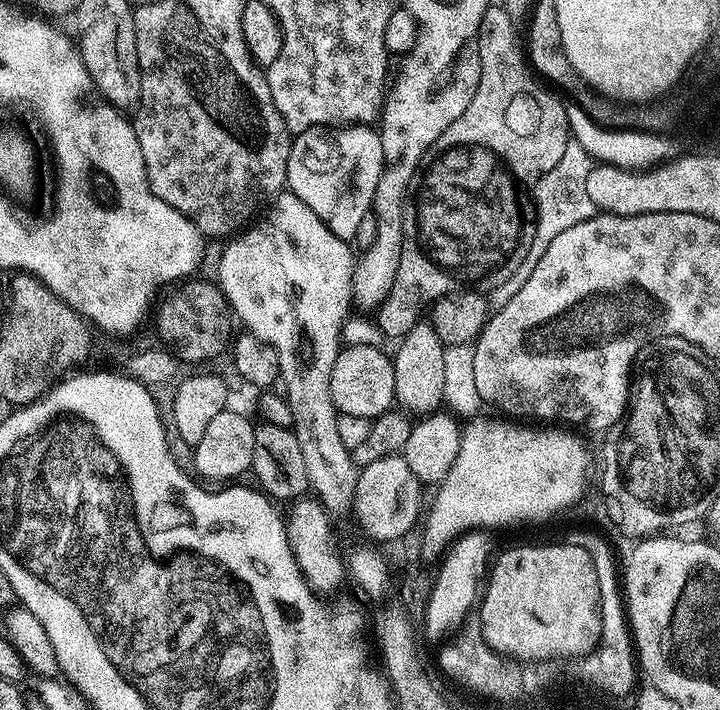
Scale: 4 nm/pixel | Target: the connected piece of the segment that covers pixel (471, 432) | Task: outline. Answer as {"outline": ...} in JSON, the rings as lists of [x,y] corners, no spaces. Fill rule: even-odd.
{"outline":[[[496,419],[500,420],[472,420],[463,425],[458,458],[435,489],[432,509],[427,509],[423,521],[425,549],[447,549],[457,537],[473,529],[544,520],[563,508],[571,509],[585,492],[590,480],[588,448],[575,431],[560,426],[527,428],[524,422]]]}

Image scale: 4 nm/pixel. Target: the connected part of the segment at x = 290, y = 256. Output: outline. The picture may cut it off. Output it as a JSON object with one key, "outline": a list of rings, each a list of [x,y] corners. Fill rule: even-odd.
{"outline":[[[287,190],[281,192],[279,196],[275,197],[275,199],[267,205],[266,211],[255,223],[245,227],[239,234],[233,235],[225,244],[228,245],[225,246],[224,253],[220,256],[220,277],[218,277],[220,289],[224,291],[224,296],[228,299],[228,306],[232,309],[235,319],[239,321],[239,323],[241,320],[241,322],[248,327],[245,329],[247,329],[251,335],[256,336],[262,342],[266,342],[278,354],[280,380],[282,381],[282,385],[284,384],[282,392],[288,401],[290,410],[293,411],[293,424],[291,429],[296,433],[298,446],[302,446],[302,459],[306,465],[308,487],[314,493],[315,499],[323,504],[324,509],[329,512],[329,514],[337,514],[336,512],[351,513],[356,502],[358,467],[355,461],[352,460],[352,453],[349,448],[342,446],[342,442],[338,438],[338,413],[334,402],[330,398],[330,370],[334,366],[334,358],[340,353],[342,347],[342,329],[345,320],[350,316],[350,310],[348,310],[348,308],[351,309],[353,307],[352,270],[354,267],[354,252],[352,256],[351,250],[348,249],[351,247],[349,247],[345,241],[339,240],[300,198]]]}

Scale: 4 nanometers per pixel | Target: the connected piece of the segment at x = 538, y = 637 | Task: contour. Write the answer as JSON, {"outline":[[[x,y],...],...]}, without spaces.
{"outline":[[[571,542],[524,544],[521,548],[508,548],[497,560],[496,558],[497,556],[486,580],[488,589],[483,589],[482,599],[478,604],[478,623],[490,647],[505,656],[541,656],[574,654],[584,652],[584,648],[589,646],[597,646],[602,634],[600,591],[598,578],[594,574],[594,562],[589,552]]]}

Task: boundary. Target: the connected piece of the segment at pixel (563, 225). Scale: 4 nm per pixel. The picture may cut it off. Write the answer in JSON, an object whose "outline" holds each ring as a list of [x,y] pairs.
{"outline":[[[569,142],[561,160],[554,165],[554,170],[540,176],[534,189],[536,229],[524,253],[525,269],[531,270],[536,265],[538,258],[546,254],[546,246],[550,246],[550,242],[558,238],[562,230],[570,230],[570,226],[578,226],[578,222],[586,222],[590,217],[597,215],[598,210],[594,202],[590,202],[590,194],[586,194],[586,178],[590,178],[592,167],[594,167],[592,155],[580,144]]]}

